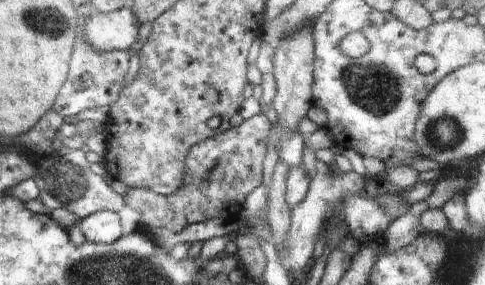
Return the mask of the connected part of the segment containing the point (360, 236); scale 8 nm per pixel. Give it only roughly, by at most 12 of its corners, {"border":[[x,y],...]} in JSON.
{"border":[[345,195],[343,219],[361,245],[396,219],[375,199]]}

